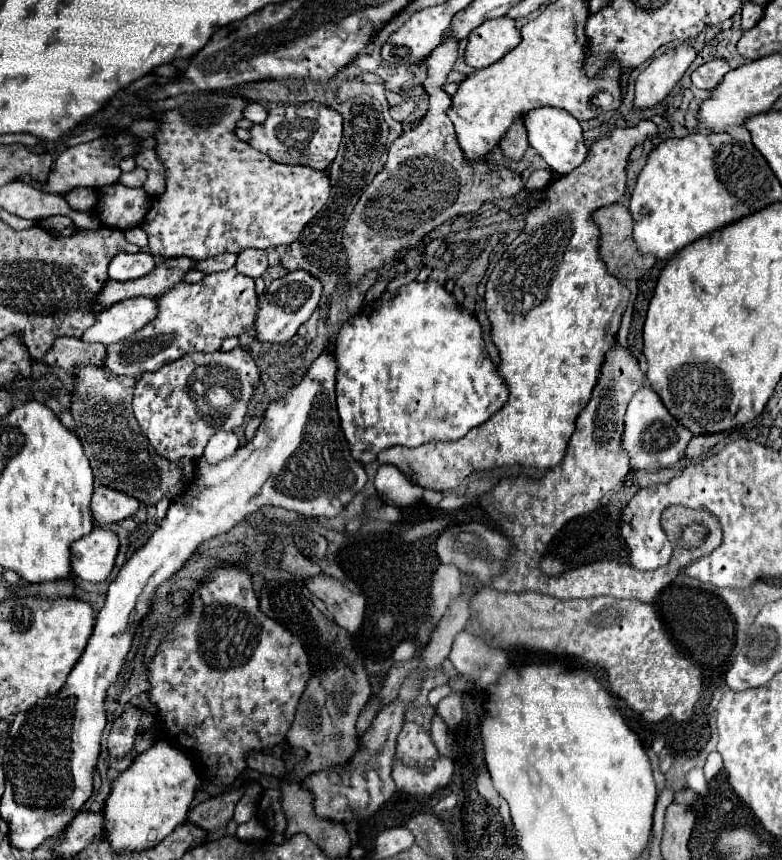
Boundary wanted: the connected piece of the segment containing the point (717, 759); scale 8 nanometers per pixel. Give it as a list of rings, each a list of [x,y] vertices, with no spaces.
[[[713,751],[709,757],[707,757],[707,763],[705,763],[705,777],[707,779],[713,779],[719,769],[723,767],[723,761],[721,761],[721,755],[717,751]]]

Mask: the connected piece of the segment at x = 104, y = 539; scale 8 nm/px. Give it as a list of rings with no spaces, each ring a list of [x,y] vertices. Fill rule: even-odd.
[[[95,527],[89,535],[77,539],[71,545],[71,571],[83,581],[105,581],[113,571],[117,551],[117,535],[113,531]]]

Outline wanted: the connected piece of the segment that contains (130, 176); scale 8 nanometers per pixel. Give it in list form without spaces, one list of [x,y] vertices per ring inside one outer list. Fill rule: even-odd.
[[[135,167],[129,173],[121,173],[119,183],[125,183],[125,187],[143,187],[145,179],[147,179],[147,171],[143,167]]]

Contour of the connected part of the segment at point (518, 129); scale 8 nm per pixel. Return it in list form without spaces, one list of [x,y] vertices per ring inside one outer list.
[[[517,119],[513,123],[513,127],[509,127],[509,131],[505,133],[505,137],[503,137],[503,141],[501,141],[499,147],[503,149],[505,157],[509,157],[513,161],[519,161],[523,157],[525,149],[529,147],[529,143],[527,143],[527,131],[525,131],[523,121]]]

